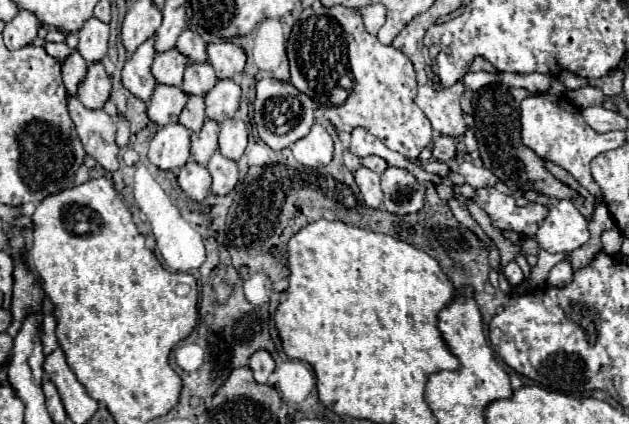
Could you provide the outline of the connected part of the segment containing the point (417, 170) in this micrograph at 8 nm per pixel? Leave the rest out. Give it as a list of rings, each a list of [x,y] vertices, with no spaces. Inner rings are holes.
[[[356,128],[352,132],[352,140],[350,140],[350,146],[348,150],[358,156],[358,158],[364,158],[364,156],[380,156],[388,162],[388,166],[396,166],[396,168],[404,168],[408,172],[412,172],[418,181],[431,181],[434,184],[442,184],[442,181],[439,176],[429,173],[424,168],[416,166],[414,162],[410,162],[408,158],[402,160],[402,156],[398,152],[392,152],[390,148],[386,148],[376,136],[368,134],[364,128]]]

